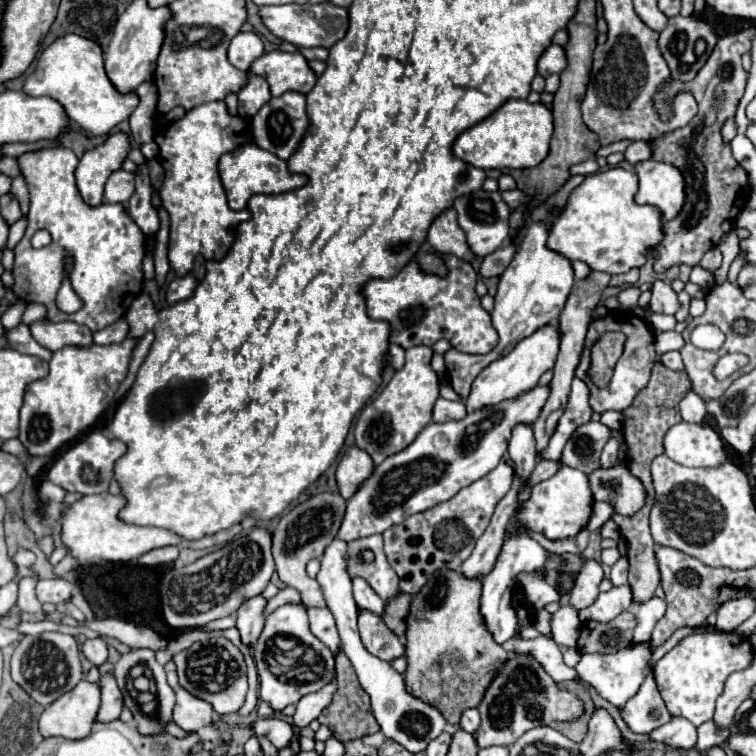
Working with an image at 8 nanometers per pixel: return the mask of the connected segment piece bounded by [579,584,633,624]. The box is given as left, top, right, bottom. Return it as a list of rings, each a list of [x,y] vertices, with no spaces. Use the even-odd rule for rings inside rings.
[[[613,586],[609,592],[601,592],[599,598],[595,600],[595,604],[591,604],[589,608],[585,608],[579,618],[581,622],[585,620],[595,620],[601,624],[611,622],[617,614],[625,612],[631,608],[631,590],[629,586]]]

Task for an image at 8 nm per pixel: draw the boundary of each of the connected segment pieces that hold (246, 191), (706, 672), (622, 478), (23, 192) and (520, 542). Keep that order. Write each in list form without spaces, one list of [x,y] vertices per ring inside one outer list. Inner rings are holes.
[[[251,142],[239,146],[233,152],[223,154],[219,160],[219,174],[221,174],[223,188],[227,192],[229,206],[233,210],[243,210],[247,206],[249,198],[255,194],[281,194],[281,192],[289,192],[289,190],[295,190],[295,188],[301,188],[307,184],[307,176],[289,172],[285,160],[277,158],[275,154],[255,146]]]
[[[707,632],[707,634],[685,636],[653,668],[655,682],[667,710],[673,716],[687,718],[695,726],[701,726],[703,722],[711,720],[715,710],[715,700],[723,692],[727,676],[731,672],[739,672],[751,666],[755,652],[751,642],[747,640],[749,638],[741,636],[741,646],[739,646],[739,636],[735,632]]]
[[[619,462],[611,470],[597,468],[589,476],[589,484],[595,500],[611,502],[615,512],[623,516],[635,514],[645,502],[645,490],[641,482],[629,472],[623,462]]]
[[[15,176],[11,180],[11,190],[9,192],[19,200],[23,216],[27,216],[27,212],[29,212],[29,190],[27,190],[27,184],[25,184],[23,176]]]
[[[513,518],[513,524],[509,524],[509,528],[507,528],[511,538],[503,544],[499,560],[497,560],[493,572],[483,580],[481,598],[479,598],[479,614],[483,616],[483,624],[485,624],[487,632],[491,632],[491,636],[493,636],[493,640],[497,644],[503,644],[511,636],[515,636],[515,630],[517,630],[517,612],[515,612],[515,608],[511,604],[511,594],[513,594],[511,588],[515,586],[515,576],[519,572],[525,572],[525,570],[535,572],[537,568],[541,568],[545,564],[547,554],[549,554],[539,542],[531,540],[525,534],[517,534],[515,528],[513,528],[515,524],[519,524],[517,518]]]

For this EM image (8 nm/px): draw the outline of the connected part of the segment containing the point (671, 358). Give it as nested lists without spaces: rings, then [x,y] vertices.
[[[667,352],[659,358],[667,368],[671,370],[683,370],[683,360],[681,360],[681,354],[679,352]]]

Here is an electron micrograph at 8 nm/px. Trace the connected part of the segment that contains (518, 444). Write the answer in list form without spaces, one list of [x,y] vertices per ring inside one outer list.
[[[517,424],[511,432],[509,440],[509,456],[517,466],[517,474],[527,478],[531,470],[535,468],[537,448],[535,448],[535,436],[531,424]]]

